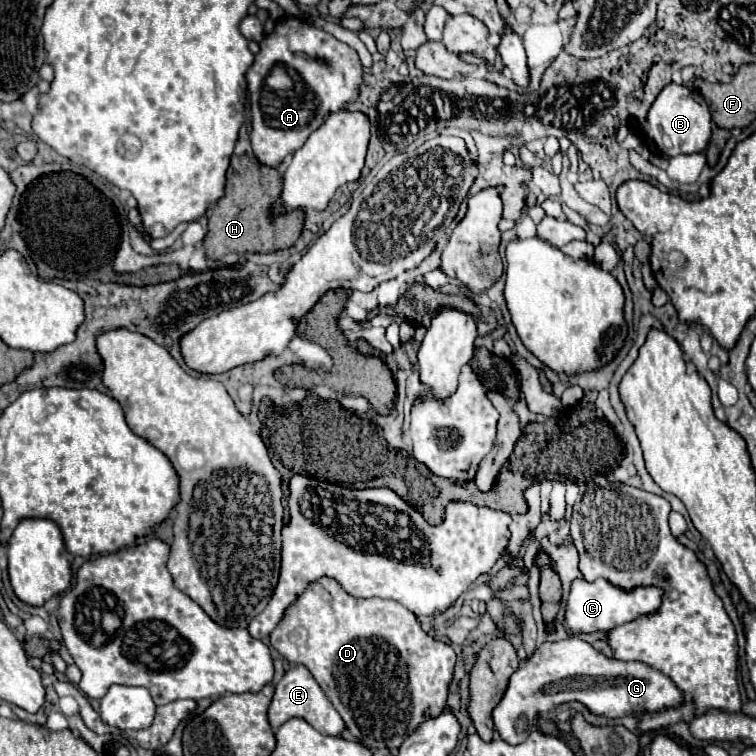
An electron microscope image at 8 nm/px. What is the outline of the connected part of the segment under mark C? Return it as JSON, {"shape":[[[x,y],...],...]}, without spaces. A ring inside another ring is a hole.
{"shape":[[[577,578],[571,582],[571,592],[565,604],[565,620],[563,626],[569,634],[593,634],[593,632],[611,632],[613,628],[633,622],[639,616],[649,616],[659,610],[663,602],[663,590],[659,586],[637,586],[631,590],[619,588],[605,578],[597,578],[587,582],[585,578]]]}

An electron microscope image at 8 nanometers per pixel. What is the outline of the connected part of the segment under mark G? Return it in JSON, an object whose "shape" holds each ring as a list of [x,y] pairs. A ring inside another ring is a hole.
{"shape":[[[581,638],[561,642],[543,642],[535,654],[509,680],[507,692],[493,712],[495,730],[509,744],[527,740],[531,720],[539,712],[549,712],[563,702],[581,702],[589,712],[611,720],[623,716],[641,716],[645,712],[663,712],[685,704],[685,694],[675,682],[643,662],[623,662],[607,658]]]}

